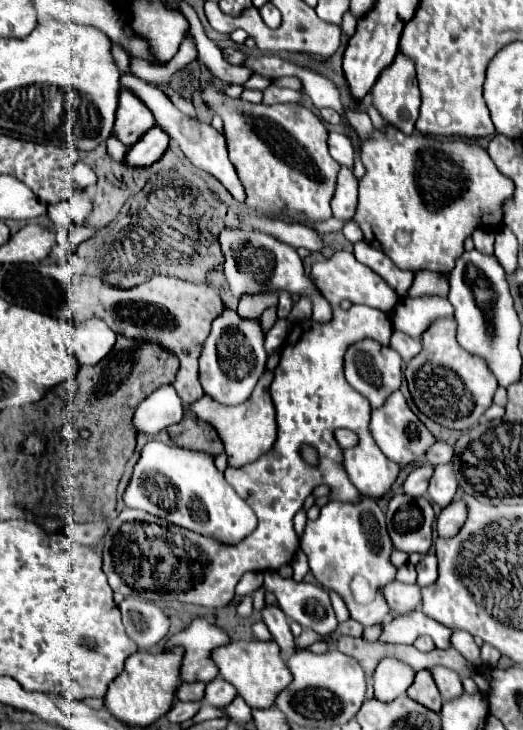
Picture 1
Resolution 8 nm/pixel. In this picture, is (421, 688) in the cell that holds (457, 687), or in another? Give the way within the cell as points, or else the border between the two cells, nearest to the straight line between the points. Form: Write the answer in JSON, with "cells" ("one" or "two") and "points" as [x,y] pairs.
{"cells":"two","points":[[430,669],[430,673],[433,675],[434,678],[434,683],[437,685],[437,688],[439,689],[439,692],[441,693],[444,702]]}

